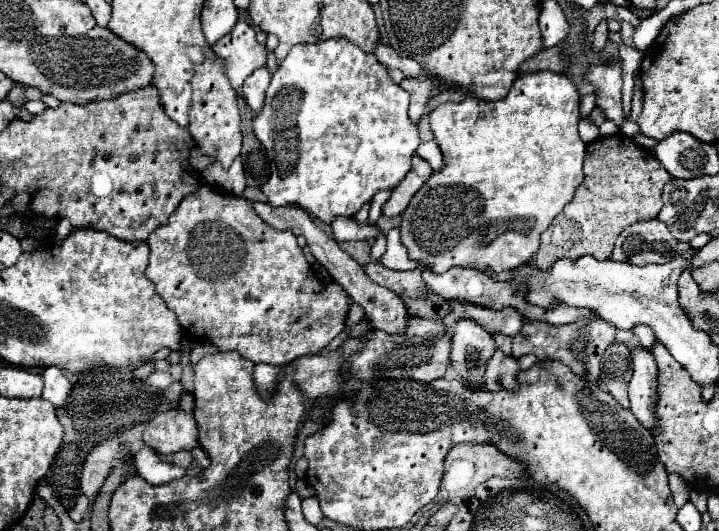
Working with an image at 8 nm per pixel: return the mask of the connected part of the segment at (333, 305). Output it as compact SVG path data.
M200 185L198 187L198 191L194 193L194 195L186 195L186 199L182 199L182 203L178 205L178 211L174 211L172 215L170 215L170 219L168 219L168 223L166 225L162 225L162 227L158 227L158 231L154 231L152 235L150 235L150 239L148 239L148 245L150 245L150 265L148 265L148 271L146 271L146 275L148 275L148 279L150 281L154 281L154 285L156 285L156 291L158 291L158 295L162 295L162 299L166 301L166 305L170 307L170 309L174 309L174 313L178 315L178 321L180 321L180 325L182 325L182 329L184 329L184 333L188 333L188 335L192 335L192 337L198 337L200 341L208 341L208 343L212 343L212 345L216 345L220 351L238 351L242 357L246 357L246 359L250 359L252 363L270 363L270 365L286 365L286 363L290 363L290 361L294 361L294 359L298 359L298 357L302 357L302 355L314 355L314 353L318 353L322 347L326 347L342 329L344 329L344 323L346 323L346 315L348 315L348 295L346 295L346 291L338 285L338 283L330 283L330 285L322 285L316 277L314 277L314 273L312 273L312 269L310 269L310 265L308 265L308 261L306 261L306 257L304 257L304 253L302 253L302 247L296 243L296 235L294 233L290 233L290 231L278 231L278 229L274 229L274 227L270 227L268 223L262 223L262 219L258 219L258 215L256 215L256 211L254 211L254 207L252 207L252 201L248 201L246 197L238 197L238 195L232 195L232 193L226 193L224 189L220 189L220 187L212 187L212 185Z

